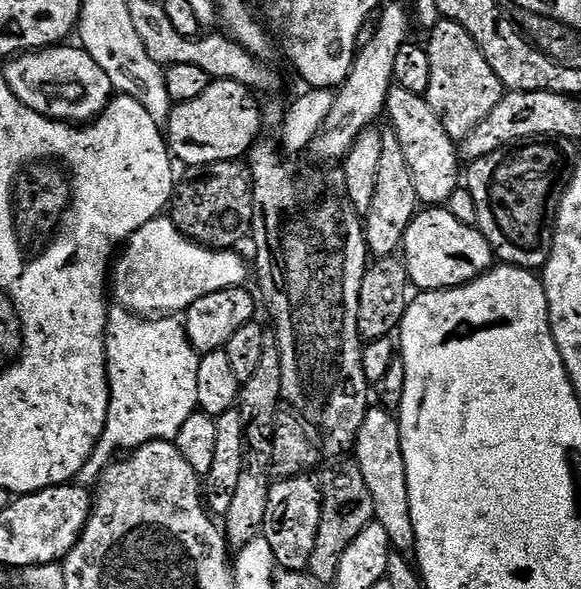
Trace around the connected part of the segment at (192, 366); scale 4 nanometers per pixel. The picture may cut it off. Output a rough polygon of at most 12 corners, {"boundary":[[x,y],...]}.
{"boundary":[[108,313],[108,420],[88,458],[175,440],[200,355],[176,317]]}

